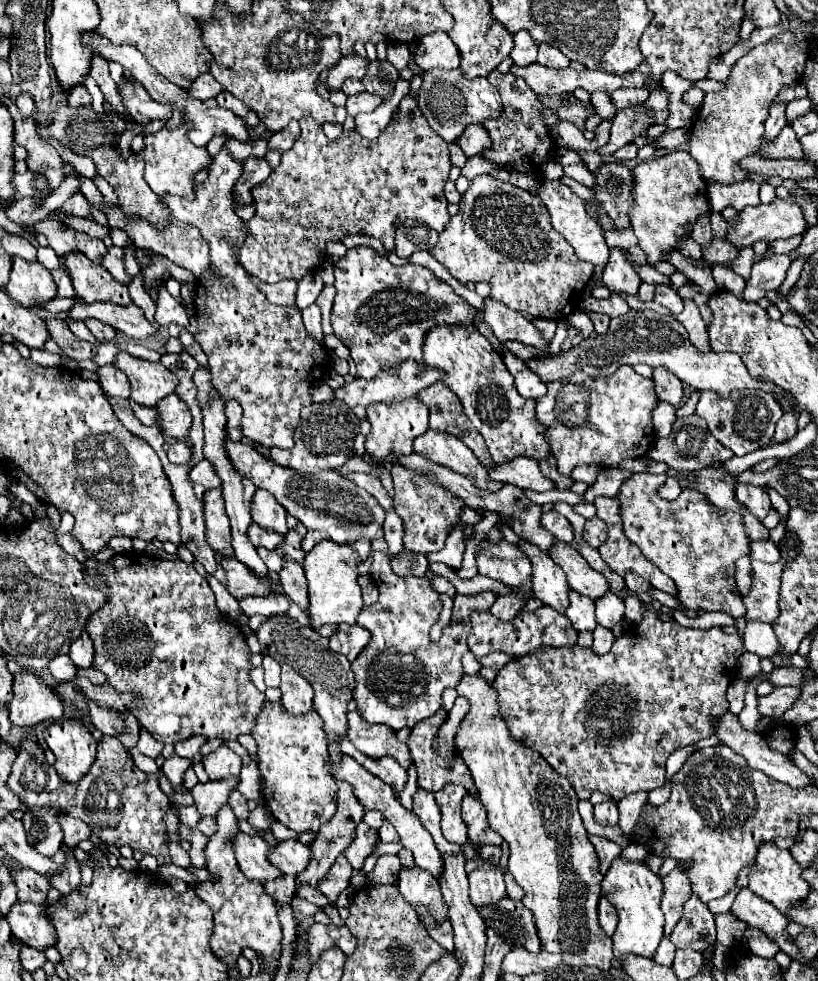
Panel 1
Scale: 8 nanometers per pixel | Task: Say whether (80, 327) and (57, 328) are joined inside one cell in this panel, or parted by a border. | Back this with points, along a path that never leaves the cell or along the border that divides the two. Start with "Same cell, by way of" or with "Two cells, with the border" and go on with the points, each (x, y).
Two cells, with the border (65, 318), (70, 330), (78, 338), (96, 346)

